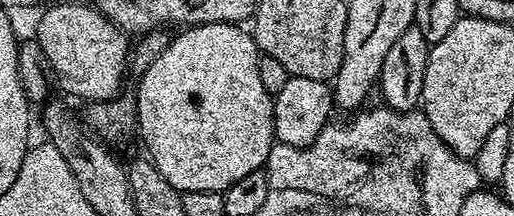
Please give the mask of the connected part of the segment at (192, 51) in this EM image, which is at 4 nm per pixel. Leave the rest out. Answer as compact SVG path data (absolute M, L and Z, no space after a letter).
M197 24L187 26L182 29L183 32L172 35L169 46L165 46L165 50L161 50L161 54L149 66L149 70L145 70L143 75L138 77L139 96L134 97L135 111L137 117L137 136L143 139L143 144L147 147L146 155L152 164L157 166L157 170L161 174L161 178L165 178L165 182L169 182L169 186L176 188L179 193L192 192L193 190L209 190L210 192L222 192L229 186L233 186L233 182L245 178L245 174L253 174L260 171L266 165L271 147L277 143L275 139L275 127L273 126L273 106L275 101L273 97L265 90L265 86L261 86L261 78L257 74L257 62L260 58L260 50L255 45L255 37L250 31L242 32L242 27L234 24Z

